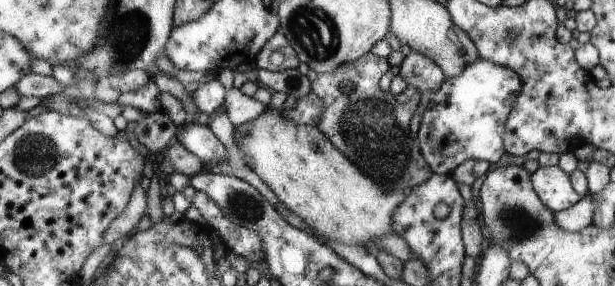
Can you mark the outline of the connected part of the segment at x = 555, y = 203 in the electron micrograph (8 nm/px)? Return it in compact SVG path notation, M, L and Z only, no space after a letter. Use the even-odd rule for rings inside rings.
M558 166L539 167L530 175L530 181L541 203L555 213L576 205L582 199L577 195L571 176Z

